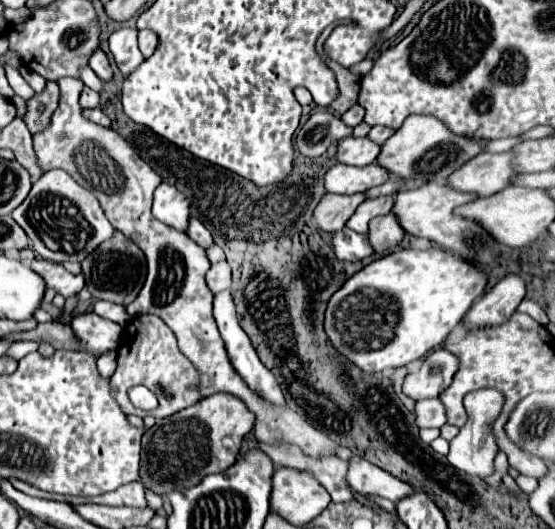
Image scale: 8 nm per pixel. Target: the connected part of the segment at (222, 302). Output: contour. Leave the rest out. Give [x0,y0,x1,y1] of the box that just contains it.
[214,290,284,406]

